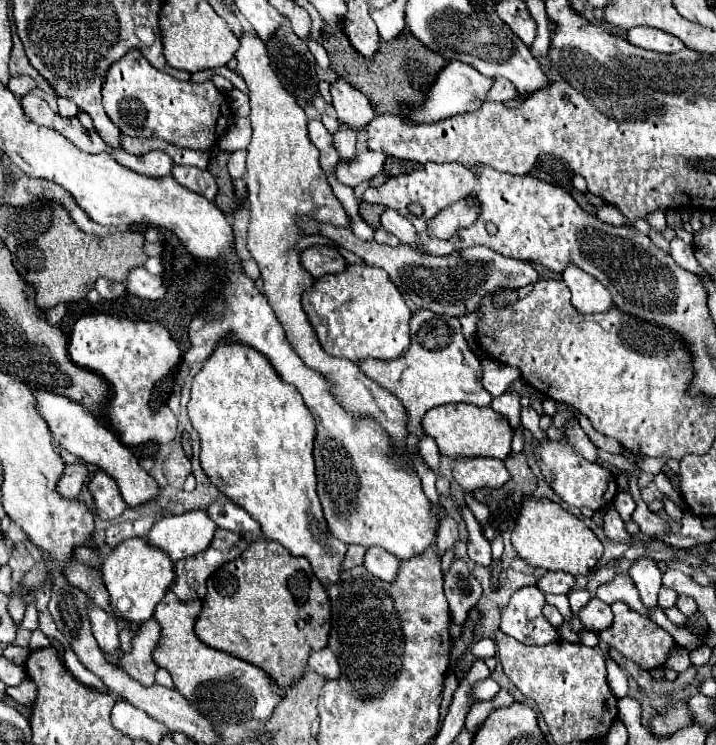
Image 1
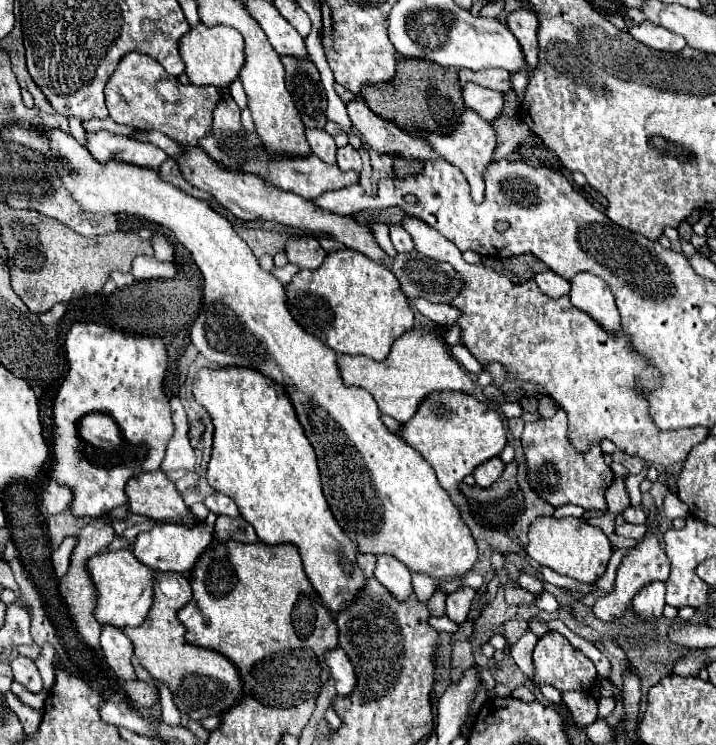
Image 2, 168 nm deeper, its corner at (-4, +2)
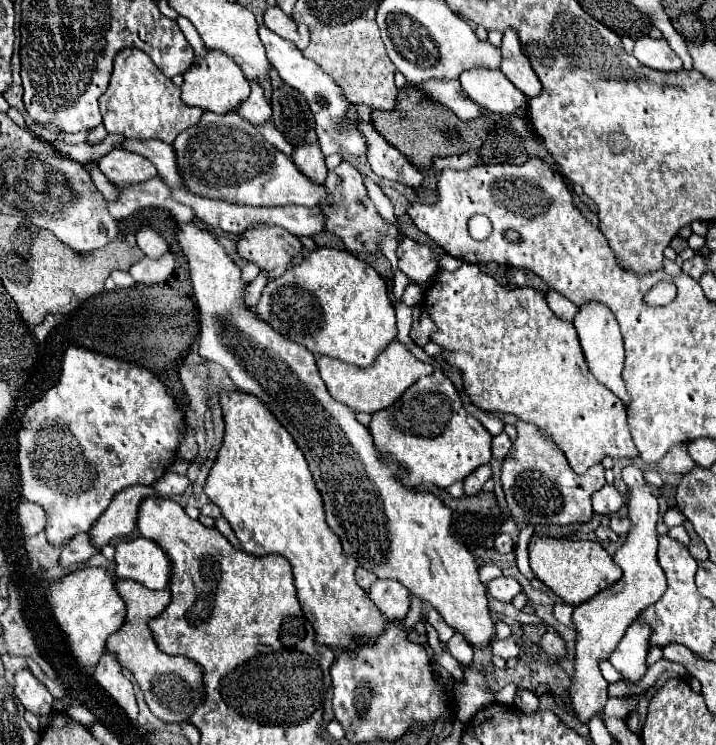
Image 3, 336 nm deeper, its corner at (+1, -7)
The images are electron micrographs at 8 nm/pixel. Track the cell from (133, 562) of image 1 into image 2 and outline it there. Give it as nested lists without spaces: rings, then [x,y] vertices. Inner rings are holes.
[[[130,548],[116,552],[100,552],[88,560],[88,570],[98,590],[96,618],[100,624],[112,624],[118,628],[138,626],[148,616],[154,600],[154,576],[156,572],[142,564]]]

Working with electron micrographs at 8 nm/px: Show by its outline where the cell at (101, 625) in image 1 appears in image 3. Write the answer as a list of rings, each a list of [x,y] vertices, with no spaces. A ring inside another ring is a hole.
[[[105,653],[101,657],[101,661],[97,663],[97,669],[93,673],[93,679],[97,681],[99,687],[103,687],[103,691],[107,691],[113,697],[113,701],[135,723],[137,721],[137,703],[135,703],[135,695],[133,695],[133,685],[131,685],[131,681],[127,681],[123,677],[121,665],[117,665],[113,655]]]

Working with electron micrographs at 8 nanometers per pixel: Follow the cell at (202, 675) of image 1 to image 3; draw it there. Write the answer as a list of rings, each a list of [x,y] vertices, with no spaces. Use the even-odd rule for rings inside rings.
[[[119,579],[115,583],[117,593],[125,601],[127,613],[123,627],[113,633],[107,643],[105,651],[113,653],[121,667],[129,669],[135,677],[135,681],[141,685],[141,691],[145,695],[145,701],[151,709],[151,713],[165,721],[165,723],[183,723],[189,719],[193,709],[203,701],[201,697],[201,667],[195,661],[189,661],[187,657],[173,657],[165,655],[157,649],[153,643],[151,629],[147,629],[147,621],[157,617],[171,601],[171,593],[165,591],[149,591],[143,589],[143,585],[137,585],[135,581]]]

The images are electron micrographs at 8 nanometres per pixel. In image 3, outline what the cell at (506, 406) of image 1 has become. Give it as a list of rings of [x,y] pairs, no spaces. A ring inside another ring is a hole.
[[[519,421],[515,427],[519,437],[501,465],[503,493],[515,525],[523,529],[525,525],[571,525],[589,521],[593,517],[591,495],[605,485],[603,465],[593,465],[587,473],[577,475],[557,445],[549,437],[541,437],[537,427],[525,421]]]

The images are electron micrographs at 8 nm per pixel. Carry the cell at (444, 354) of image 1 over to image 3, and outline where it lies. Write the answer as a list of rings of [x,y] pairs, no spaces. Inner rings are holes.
[[[391,341],[377,355],[377,359],[373,361],[371,367],[357,367],[357,365],[349,365],[339,359],[331,359],[331,357],[321,355],[321,357],[317,357],[317,369],[319,369],[323,383],[327,385],[327,391],[337,401],[345,403],[347,407],[351,407],[355,411],[365,411],[365,413],[385,409],[385,405],[391,405],[397,397],[401,397],[401,393],[409,385],[413,385],[419,377],[433,373],[433,367],[429,363],[415,359],[411,355],[411,351],[405,345],[401,345],[399,341]]]

